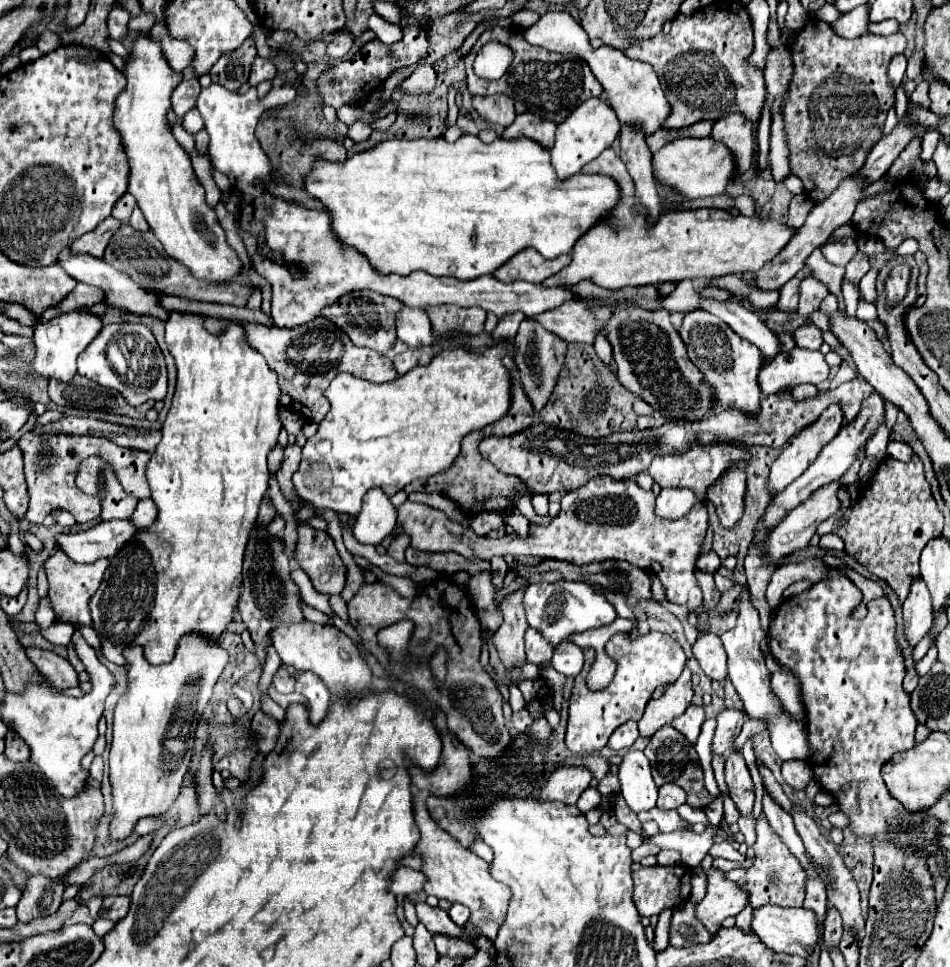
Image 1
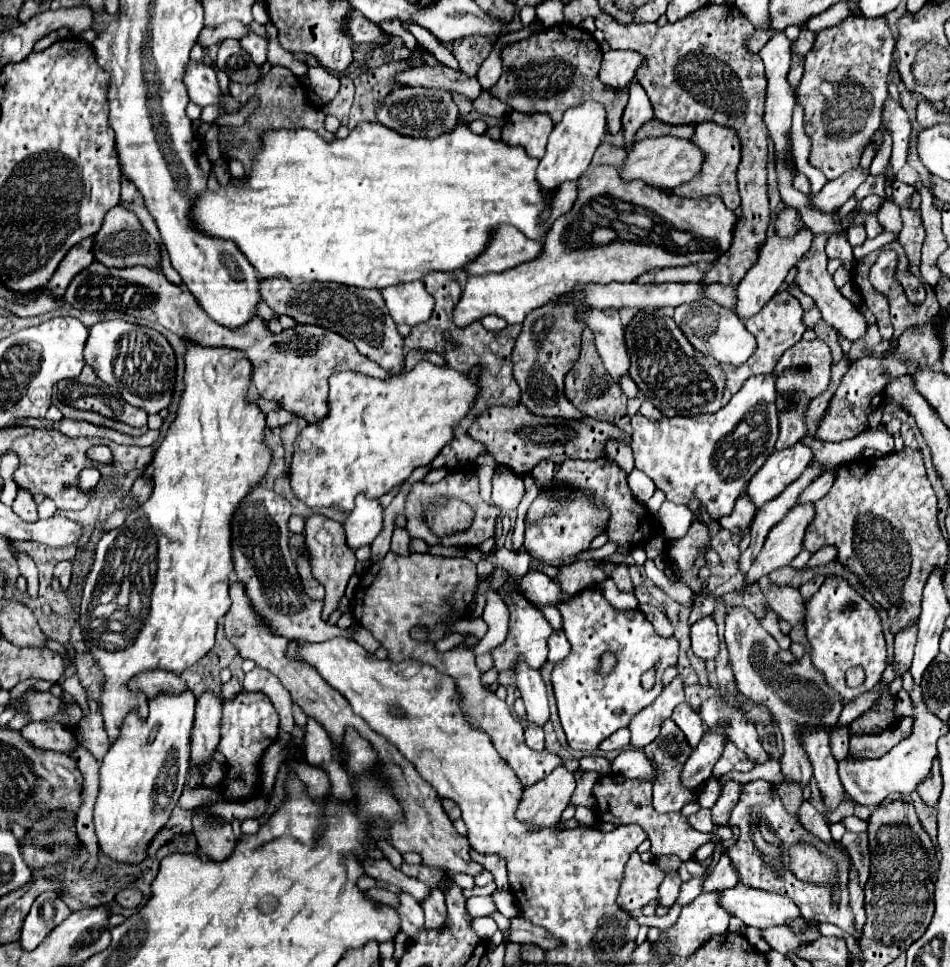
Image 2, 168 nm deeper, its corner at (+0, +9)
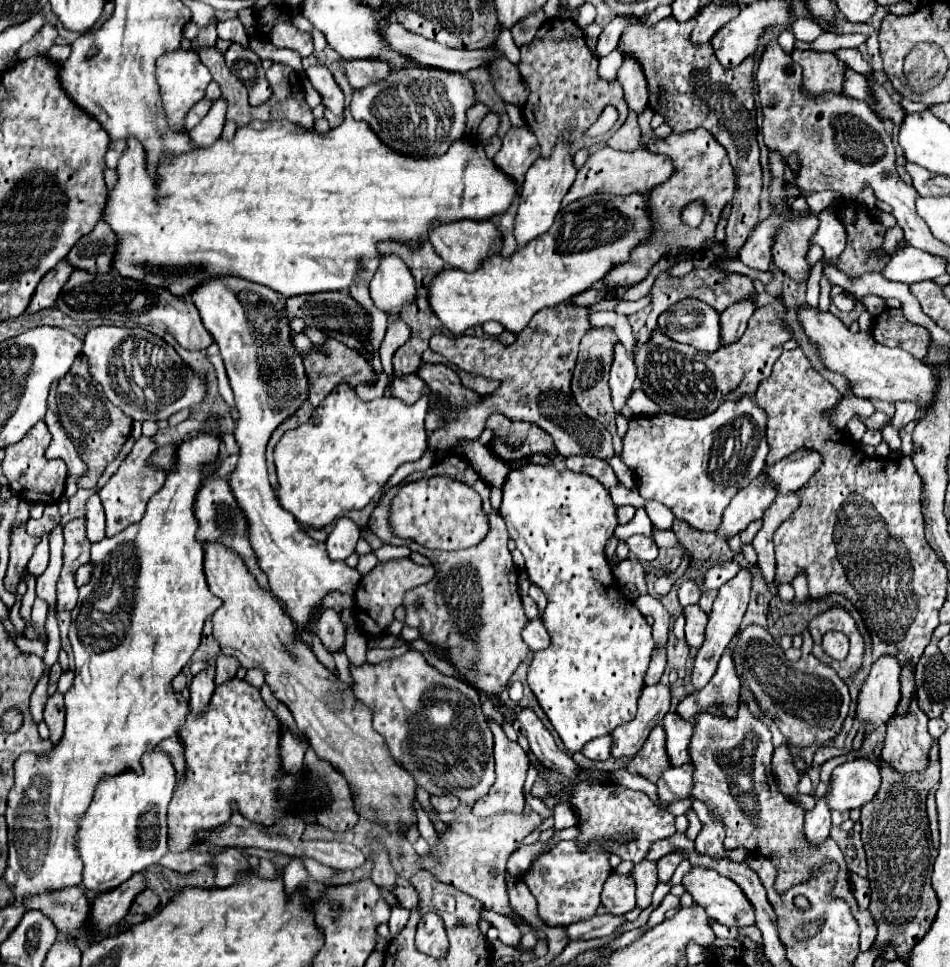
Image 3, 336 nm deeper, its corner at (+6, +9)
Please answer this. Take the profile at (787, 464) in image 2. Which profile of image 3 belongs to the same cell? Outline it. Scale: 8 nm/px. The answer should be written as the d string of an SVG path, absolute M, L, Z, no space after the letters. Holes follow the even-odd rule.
M759 476L759 480L753 480L747 488L739 490L731 504L723 512L723 522L717 528L717 536L729 540L731 536L745 530L753 520L761 518L767 506L775 500L777 492L775 488L765 484L765 476Z

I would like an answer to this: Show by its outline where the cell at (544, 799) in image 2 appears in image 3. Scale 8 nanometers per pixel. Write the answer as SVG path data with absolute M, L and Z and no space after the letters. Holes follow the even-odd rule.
M467 810L447 824L447 832L439 834L439 844L431 846L425 856L419 856L419 864L423 870L431 872L435 880L455 886L469 896L475 896L487 908L501 916L513 918L517 914L509 906L505 862L507 856L511 856L511 852L515 852L515 848L521 844L521 840L541 824L541 820L543 818L537 812L521 816L511 816L507 812L503 816L491 816L491 820L479 820ZM491 870L495 870L497 874L493 876Z

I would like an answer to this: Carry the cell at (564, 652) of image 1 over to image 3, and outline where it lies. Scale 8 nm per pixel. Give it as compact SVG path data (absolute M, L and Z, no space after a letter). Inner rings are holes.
M533 618L533 620L529 620L529 622L525 624L521 636L523 636L525 644L529 646L529 650L533 650L533 652L537 652L537 650L541 650L543 646L549 644L547 630L543 628L543 622L537 620L537 618Z

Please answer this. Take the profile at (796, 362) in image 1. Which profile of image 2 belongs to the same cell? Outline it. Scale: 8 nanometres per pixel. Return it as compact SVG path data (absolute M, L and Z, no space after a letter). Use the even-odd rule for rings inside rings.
M775 374L747 378L743 388L731 398L731 402L709 416L647 420L637 412L631 418L631 448L635 454L637 470L645 472L655 482L655 486L665 492L669 502L687 504L691 498L697 498L713 520L717 520L719 516L727 516L733 510L737 496L745 490L745 484L775 450L775 440L779 436L779 416L775 408L775 378Z

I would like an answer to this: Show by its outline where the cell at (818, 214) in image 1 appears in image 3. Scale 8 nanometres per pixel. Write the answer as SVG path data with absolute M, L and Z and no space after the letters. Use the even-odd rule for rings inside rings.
M747 300L747 302L731 304L731 308L727 308L727 312L723 312L719 316L723 346L729 346L743 336L743 332L747 328L747 320L753 316L753 312L755 312L755 304L751 304Z

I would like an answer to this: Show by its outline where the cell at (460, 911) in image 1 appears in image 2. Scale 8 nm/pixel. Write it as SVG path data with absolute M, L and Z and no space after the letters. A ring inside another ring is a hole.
M473 896L467 900L467 912L471 916L489 916L495 910L497 908L493 904L493 898L489 898L489 896Z

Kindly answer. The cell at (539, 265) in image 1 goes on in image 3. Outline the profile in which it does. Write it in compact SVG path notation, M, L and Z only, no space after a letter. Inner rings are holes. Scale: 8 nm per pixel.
M457 220L451 224L439 224L433 226L429 232L429 242L433 244L435 252L439 252L439 256L443 258L443 262L451 268L459 268L465 272L473 272L487 256L501 250L503 240L499 240L499 230L497 224L487 220L487 222L475 222L475 220Z

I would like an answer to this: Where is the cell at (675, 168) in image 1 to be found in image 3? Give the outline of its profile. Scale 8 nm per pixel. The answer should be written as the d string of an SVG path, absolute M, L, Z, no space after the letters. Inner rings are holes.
M605 146L605 148L593 150L589 154L587 162L577 172L573 186L569 188L567 196L563 198L561 208L567 208L571 202L587 198L595 192L605 192L605 194L613 194L613 196L627 196L633 192L643 194L643 192L649 192L653 186L663 184L671 176L671 172L673 172L673 164L663 154L651 154L643 148L633 150L633 152L621 152L621 150L613 150L613 148Z

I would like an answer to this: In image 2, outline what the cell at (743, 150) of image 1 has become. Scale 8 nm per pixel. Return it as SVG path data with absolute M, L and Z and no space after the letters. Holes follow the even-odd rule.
M701 122L695 128L693 142L705 152L705 168L701 170L701 176L697 180L691 180L689 184L681 184L681 188L675 188L673 194L681 194L687 198L703 198L703 196L719 196L727 206L737 208L739 206L739 192L737 192L737 166L741 162L741 140L737 136L737 130L729 126L721 126L715 122Z

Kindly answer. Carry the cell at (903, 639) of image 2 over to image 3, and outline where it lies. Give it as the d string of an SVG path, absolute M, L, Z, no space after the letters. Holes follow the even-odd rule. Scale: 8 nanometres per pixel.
M883 656L877 660L863 682L857 698L855 718L863 724L863 738L867 738L875 728L885 724L897 710L901 700L901 684L899 684L901 666L891 656Z

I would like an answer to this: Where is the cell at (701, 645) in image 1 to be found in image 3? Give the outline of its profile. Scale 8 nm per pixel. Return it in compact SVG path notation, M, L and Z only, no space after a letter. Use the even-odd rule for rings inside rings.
M687 606L683 610L685 616L685 638L691 648L699 648L703 644L707 614L699 606Z

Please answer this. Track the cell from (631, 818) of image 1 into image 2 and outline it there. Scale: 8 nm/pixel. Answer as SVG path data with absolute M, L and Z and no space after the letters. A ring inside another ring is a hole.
M609 774L603 776L595 782L593 786L593 796L597 800L597 808L599 808L599 818L603 822L615 822L615 824L639 824L646 832L651 843L651 852L655 856L661 854L675 854L679 856L683 862L691 860L693 854L697 852L699 846L713 842L719 844L721 838L715 832L699 832L695 830L689 822L687 816L683 816L681 812L669 812L669 814L657 814L653 804L651 804L651 788L647 786L639 786L639 784L629 784L629 780L621 780L621 776L617 774Z

